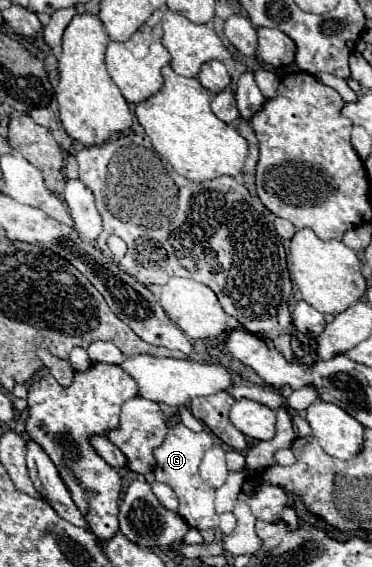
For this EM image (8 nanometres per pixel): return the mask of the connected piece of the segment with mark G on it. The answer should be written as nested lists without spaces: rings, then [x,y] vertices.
[[[176,423],[166,441],[154,451],[156,457],[156,481],[162,481],[166,485],[170,485],[178,499],[180,499],[180,509],[178,515],[182,519],[186,519],[186,523],[198,531],[202,529],[216,529],[218,527],[218,513],[214,511],[214,489],[202,481],[200,473],[198,473],[198,465],[204,457],[204,453],[212,447],[212,433],[210,431],[200,431],[194,433],[190,431],[186,425]]]

